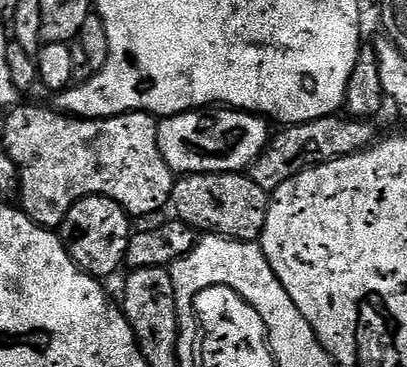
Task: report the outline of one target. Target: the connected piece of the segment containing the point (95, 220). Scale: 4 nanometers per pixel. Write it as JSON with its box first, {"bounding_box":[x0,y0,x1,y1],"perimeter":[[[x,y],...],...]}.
{"bounding_box":[60,196,132,280],"perimeter":[[[100,196],[80,199],[60,227],[60,237],[70,258],[84,273],[99,280],[106,280],[109,274],[123,269],[131,233],[132,218],[126,209],[110,198]]]}

